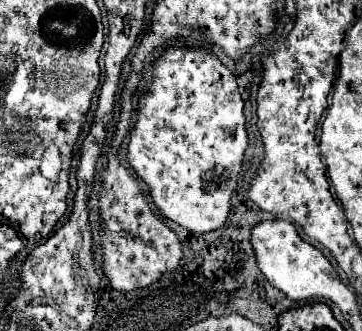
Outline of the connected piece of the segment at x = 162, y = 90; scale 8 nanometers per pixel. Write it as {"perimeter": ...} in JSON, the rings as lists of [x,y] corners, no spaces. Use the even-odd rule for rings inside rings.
{"perimeter":[[[174,45],[154,61],[154,75],[148,91],[144,91],[138,99],[136,123],[126,147],[126,161],[150,187],[150,197],[158,211],[190,233],[208,233],[226,223],[230,195],[236,189],[242,155],[248,147],[242,109],[244,101],[238,93],[236,77],[212,51]]]}

